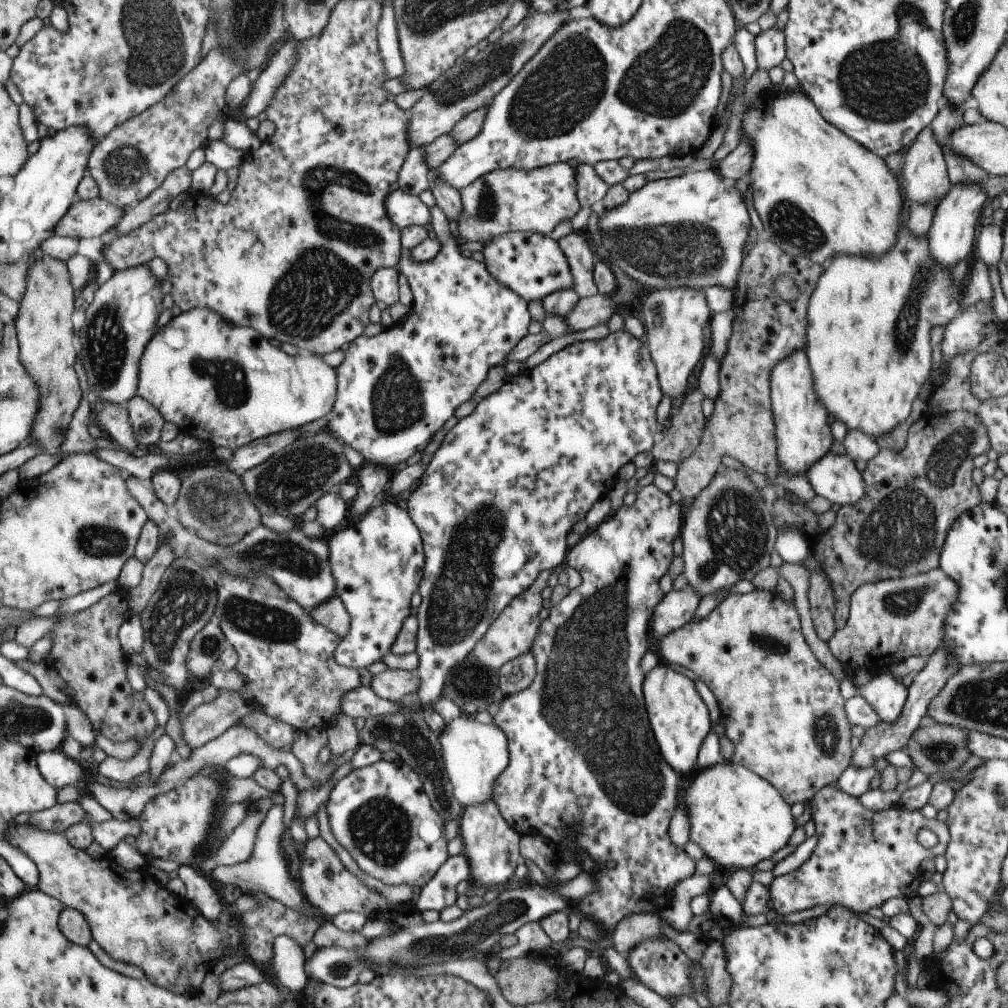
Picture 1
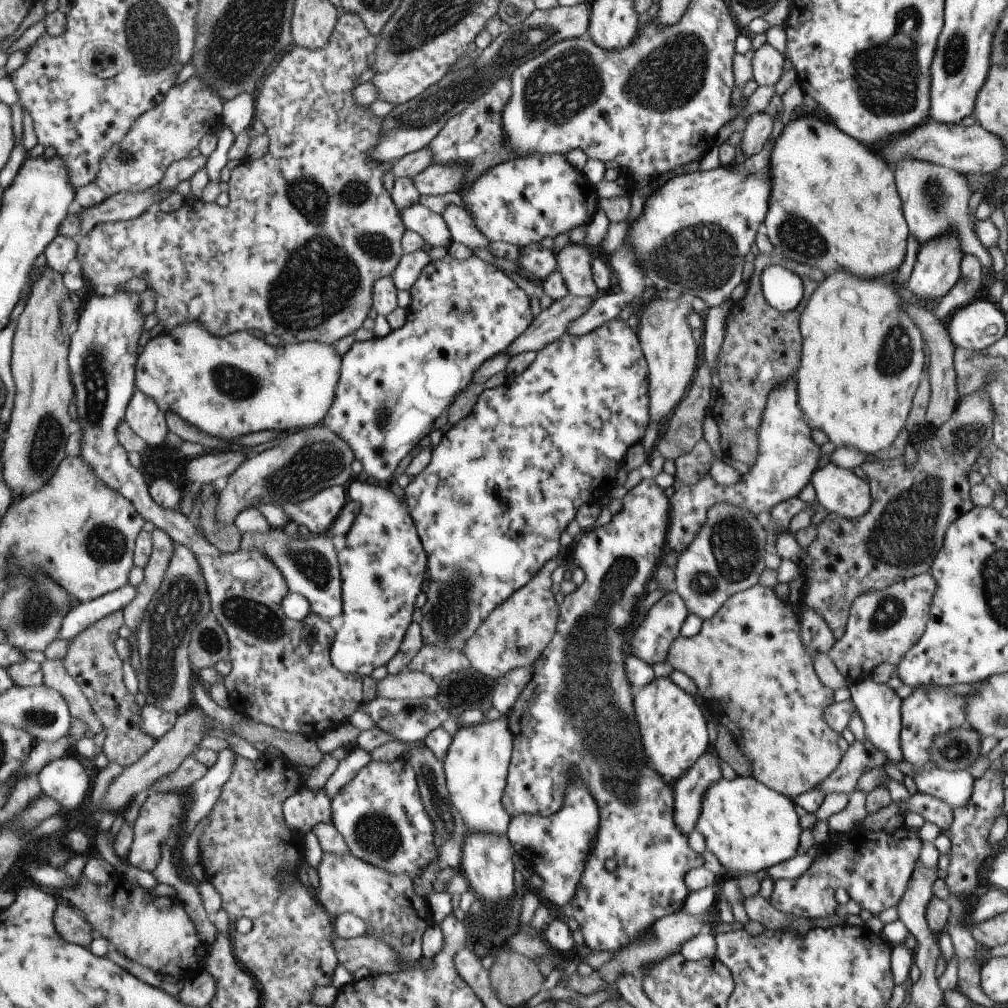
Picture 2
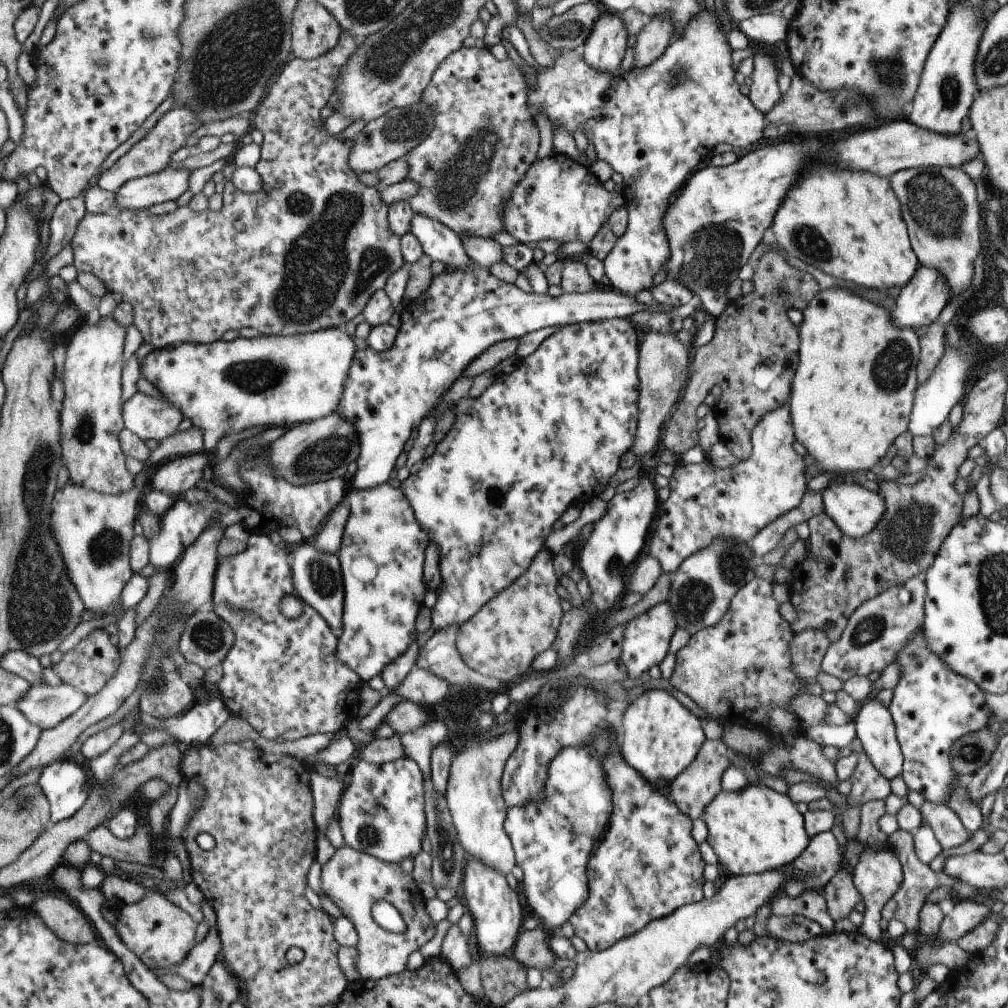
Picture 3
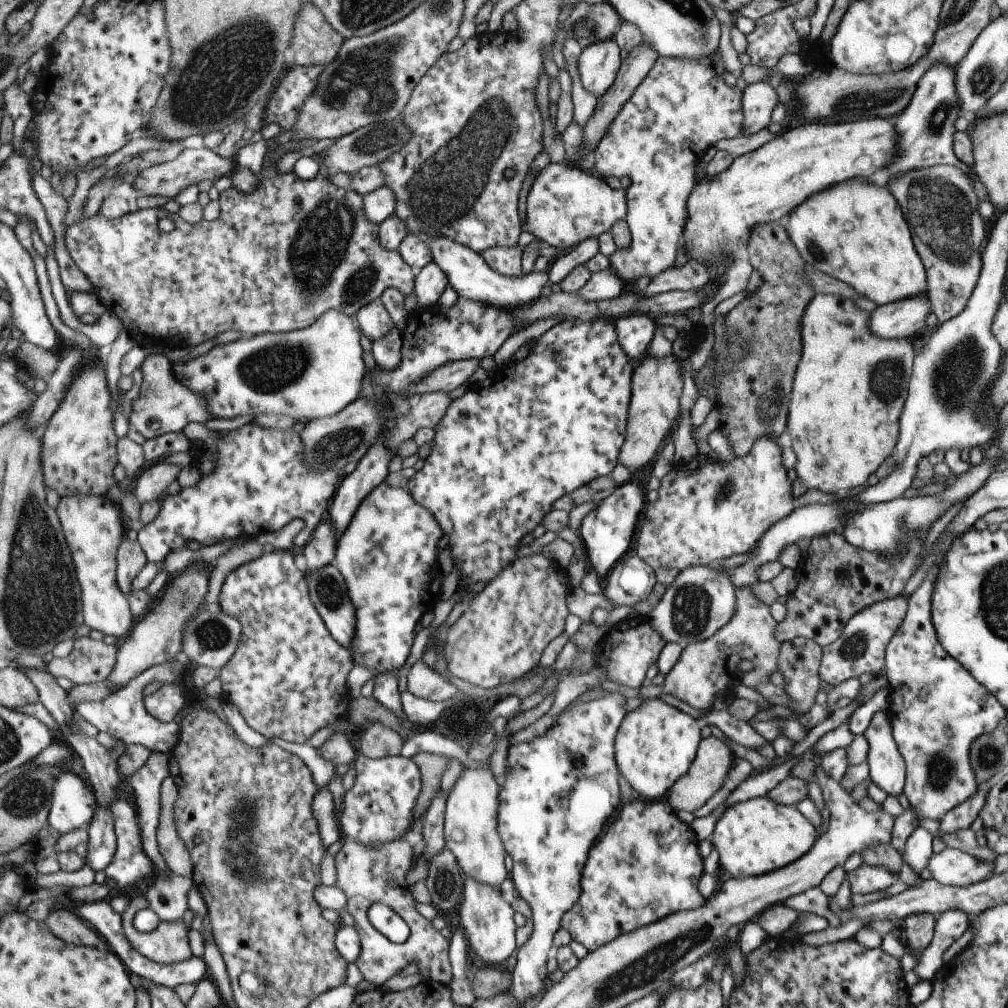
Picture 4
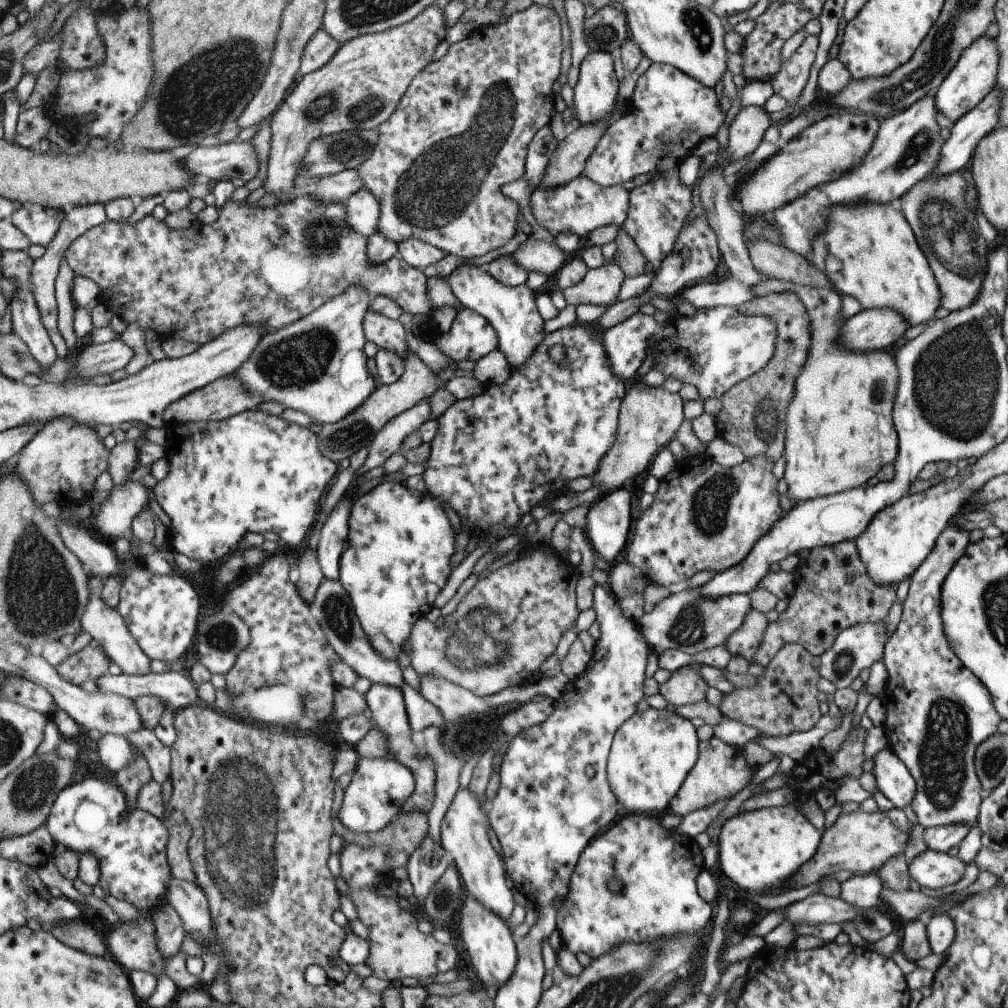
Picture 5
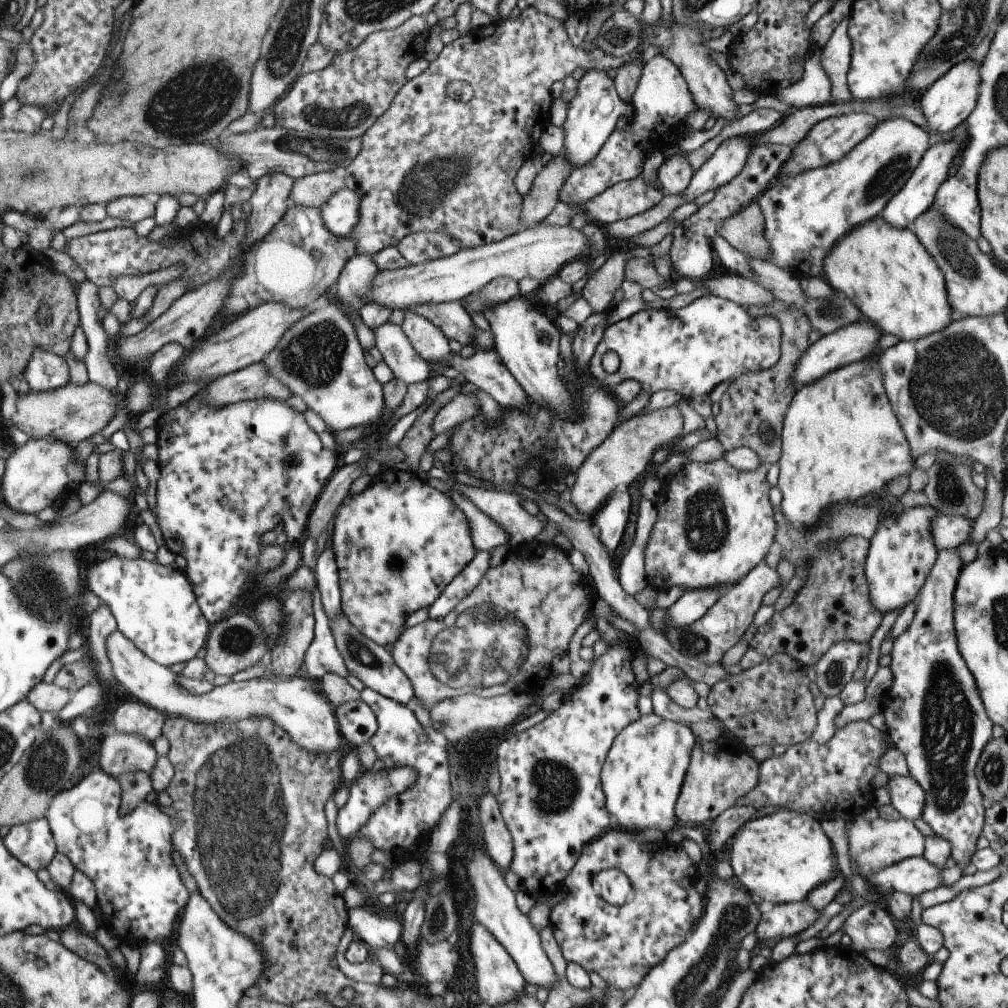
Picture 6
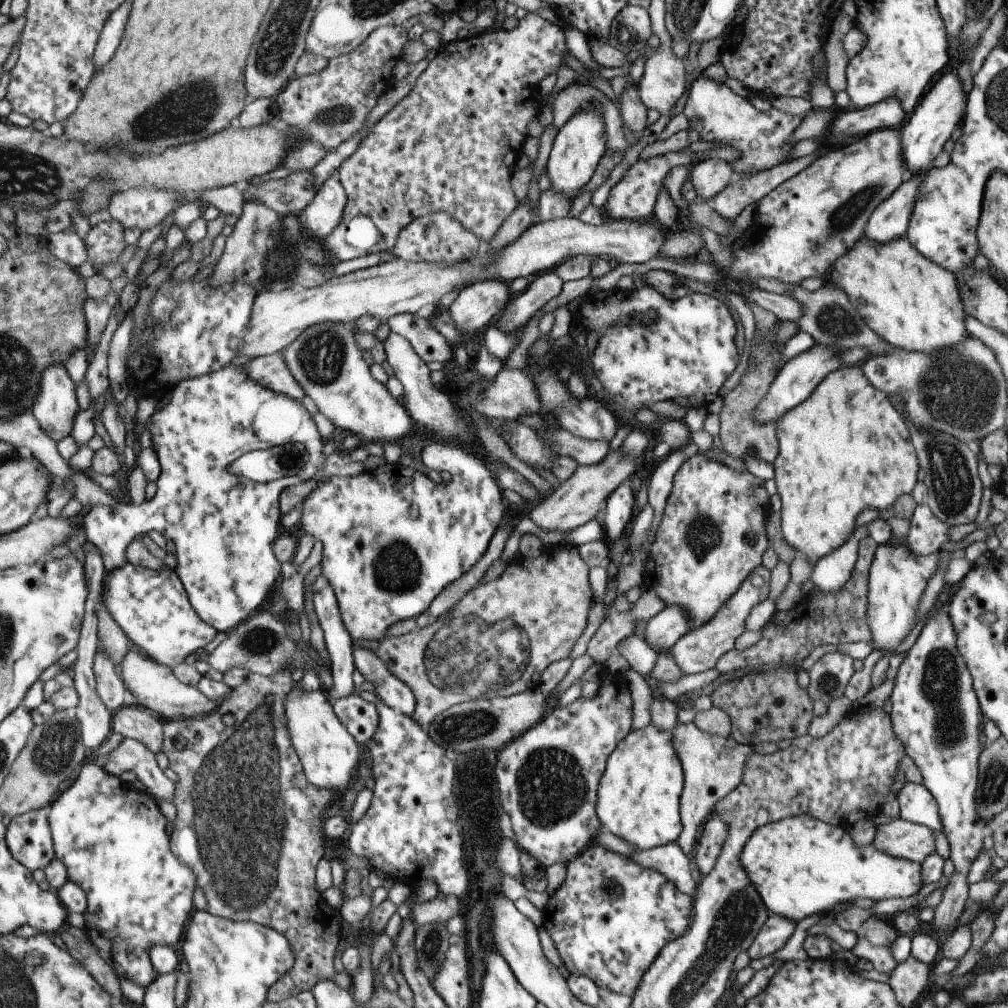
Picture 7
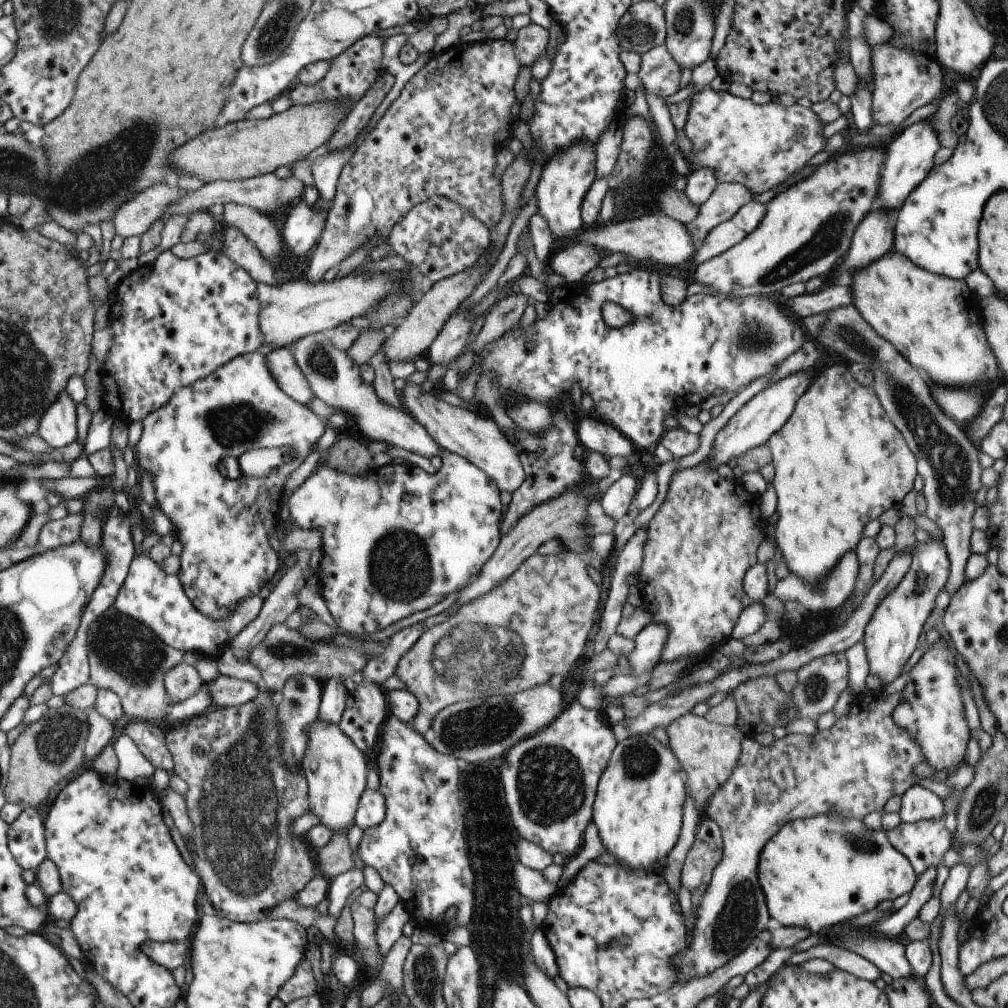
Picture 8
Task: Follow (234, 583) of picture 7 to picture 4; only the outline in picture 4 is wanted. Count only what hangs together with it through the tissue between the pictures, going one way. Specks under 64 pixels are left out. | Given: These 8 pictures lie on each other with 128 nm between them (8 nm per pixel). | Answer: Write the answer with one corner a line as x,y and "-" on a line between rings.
249,422
223,434
213,444
213,448
215,468
209,474
202,474
194,486
180,488
175,496
164,494
159,500
156,517
138,530
136,540
146,560
161,562
169,552
185,548
187,542
211,546
224,541
230,543
239,536
253,539
261,533
275,532
291,521
296,521
299,525
299,534
293,538
293,544
297,547
303,546
310,539
314,528
323,520
342,474
335,472
333,467
327,472
315,472
305,468
301,458
301,440
297,432
289,429
261,428

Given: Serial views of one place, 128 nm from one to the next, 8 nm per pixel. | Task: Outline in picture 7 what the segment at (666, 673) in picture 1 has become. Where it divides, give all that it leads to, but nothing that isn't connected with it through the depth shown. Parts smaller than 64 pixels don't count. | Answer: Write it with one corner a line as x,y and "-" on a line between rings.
653,724
630,730
607,757
605,768
598,780
595,812
601,829
621,838
629,846
644,851
676,842
681,832
679,797
683,786
681,764
673,748
671,731
660,730

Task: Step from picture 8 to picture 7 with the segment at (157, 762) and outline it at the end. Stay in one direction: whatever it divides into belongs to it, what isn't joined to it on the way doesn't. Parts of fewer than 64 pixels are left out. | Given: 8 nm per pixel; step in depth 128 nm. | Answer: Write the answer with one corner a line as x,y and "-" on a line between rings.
126,702
113,712
112,720
114,733
124,738
133,738
141,742
153,754
162,750
162,723
160,719
145,713
145,708

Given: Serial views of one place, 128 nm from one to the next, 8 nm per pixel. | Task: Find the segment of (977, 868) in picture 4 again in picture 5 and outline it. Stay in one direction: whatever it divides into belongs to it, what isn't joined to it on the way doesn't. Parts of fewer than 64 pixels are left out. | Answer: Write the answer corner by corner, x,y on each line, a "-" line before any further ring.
928,849
906,864
909,879
925,888
953,886
961,878
966,865
957,856

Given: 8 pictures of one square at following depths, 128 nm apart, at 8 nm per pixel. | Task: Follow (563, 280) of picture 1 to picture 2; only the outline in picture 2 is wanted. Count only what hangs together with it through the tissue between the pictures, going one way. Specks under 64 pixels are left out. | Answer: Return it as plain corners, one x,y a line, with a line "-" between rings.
527,244
519,248
518,257
513,260
520,272
515,272
527,282
543,282
553,272
557,272
556,255
551,249
542,248
540,244

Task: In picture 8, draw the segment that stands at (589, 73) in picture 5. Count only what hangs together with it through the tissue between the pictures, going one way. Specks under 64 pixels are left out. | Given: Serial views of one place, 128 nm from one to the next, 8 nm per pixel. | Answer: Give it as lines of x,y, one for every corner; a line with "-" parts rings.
588,143
574,145
554,155
542,166
534,193
538,216
545,222
547,231
555,242
571,242
582,228
580,205
590,185
594,182
596,157
593,146

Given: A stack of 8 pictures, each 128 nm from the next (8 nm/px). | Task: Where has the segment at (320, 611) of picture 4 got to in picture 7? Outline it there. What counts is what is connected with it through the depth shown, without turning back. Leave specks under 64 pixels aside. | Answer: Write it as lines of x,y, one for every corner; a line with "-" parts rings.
353,645
351,654
354,670
357,670
365,681
372,683
373,692
383,704
407,715
414,711
414,696
411,690
387,670
387,666
373,654
373,650

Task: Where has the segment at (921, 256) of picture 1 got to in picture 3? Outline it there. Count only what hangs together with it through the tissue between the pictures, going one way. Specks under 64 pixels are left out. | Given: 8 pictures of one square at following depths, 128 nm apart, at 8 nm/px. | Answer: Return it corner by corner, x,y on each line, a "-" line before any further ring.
829,287
819,290
815,296
809,301
809,304
801,311
802,319
798,327
798,363
790,384
787,406
790,421
793,426
793,436
795,440
805,446
805,450
811,458
813,464
819,468
821,472
833,472
833,474
841,474
840,478
847,478
857,474
857,472
869,471
873,464
877,464
878,460
887,452
887,448
891,446
893,440
907,428
909,422
909,414
913,406
913,392
915,392
915,365
919,357
919,337
913,328
897,328
891,318
889,312
885,308
879,308
863,297
857,294
847,294
847,289

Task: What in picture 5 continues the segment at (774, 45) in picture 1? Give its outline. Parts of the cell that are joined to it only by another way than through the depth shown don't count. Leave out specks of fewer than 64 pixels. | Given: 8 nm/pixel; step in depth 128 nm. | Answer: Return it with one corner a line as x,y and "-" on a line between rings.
761,106
739,108
739,112
728,126
727,156
729,156
729,161
741,160
743,156
753,152
770,124
769,113

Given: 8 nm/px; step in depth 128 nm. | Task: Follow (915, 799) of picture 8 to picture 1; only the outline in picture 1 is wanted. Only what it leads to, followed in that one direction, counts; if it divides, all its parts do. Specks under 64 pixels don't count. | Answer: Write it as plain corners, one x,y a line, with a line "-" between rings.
888,666
881,668
868,682
856,686
856,694
861,696
875,714
879,722
897,720
907,698
907,687
889,672

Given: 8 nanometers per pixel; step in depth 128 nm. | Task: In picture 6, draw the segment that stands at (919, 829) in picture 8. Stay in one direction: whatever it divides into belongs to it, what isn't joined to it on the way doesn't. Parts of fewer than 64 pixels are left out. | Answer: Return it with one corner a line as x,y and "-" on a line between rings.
859,815
847,822
848,856
858,868
858,875
873,874
881,868
913,856
922,856
923,835
921,835
911,821
899,819
886,821
875,818
873,821
864,821

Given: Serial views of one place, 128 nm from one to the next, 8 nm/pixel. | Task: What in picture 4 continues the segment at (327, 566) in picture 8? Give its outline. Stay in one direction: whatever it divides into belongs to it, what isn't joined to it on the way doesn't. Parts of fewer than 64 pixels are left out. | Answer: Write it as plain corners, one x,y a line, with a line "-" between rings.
385,481
378,484
361,502
357,505
353,516
351,516
351,522
347,526
347,530
343,530
341,538
337,540
337,546
335,547
335,554
333,565
341,573
343,577
347,594
349,595
349,600
353,604
355,611
355,628
353,628
353,640
351,640
351,646
349,646
348,653
351,657
351,662
355,666
361,666
361,668
367,668
369,672
390,672
397,670
404,664
406,658
409,654
409,650
413,641
415,640
415,627
417,623
420,622
420,618
423,614
430,615
434,606
440,600
441,596
441,581
442,574
439,571
439,566
437,565
437,541
441,538
443,532
439,528
439,524
433,520
431,512
427,508
423,508
421,504
417,504
409,492
404,488
391,487
385,483

